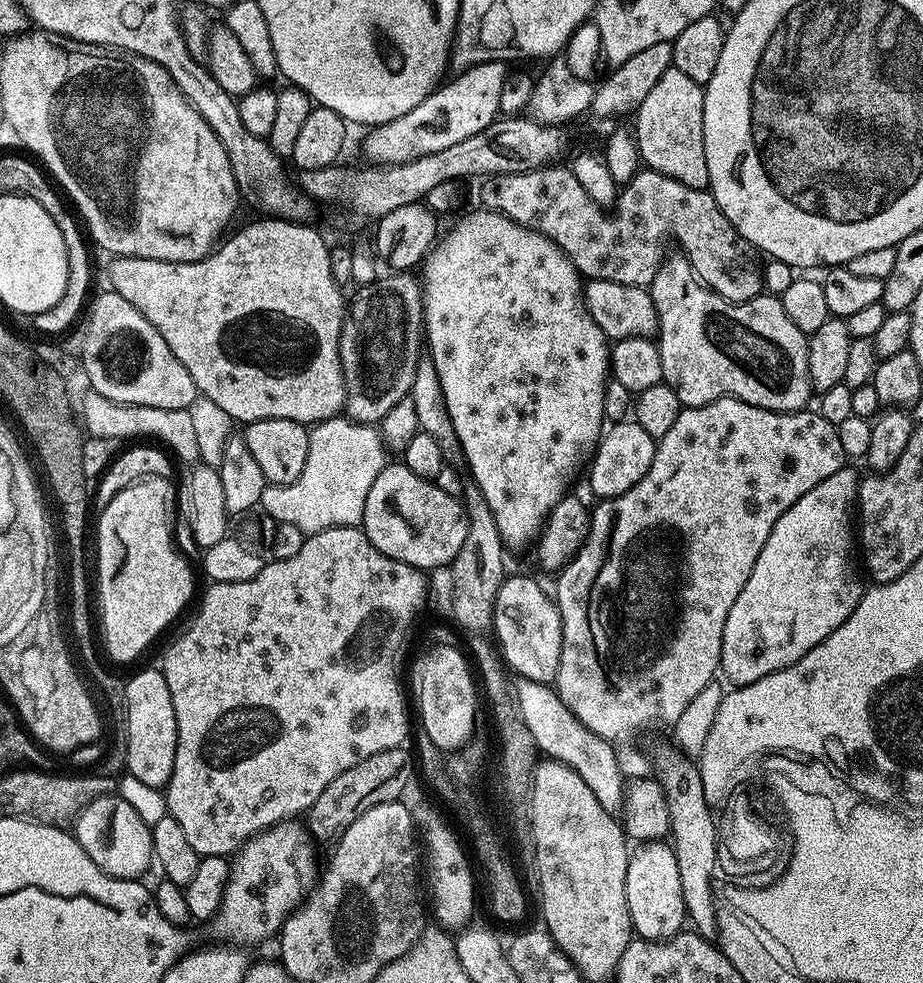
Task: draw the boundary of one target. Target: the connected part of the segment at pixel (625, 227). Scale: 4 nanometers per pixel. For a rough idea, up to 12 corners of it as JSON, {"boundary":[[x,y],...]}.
{"boundary":[[567,167],[491,177],[484,200],[588,280],[648,288],[667,240],[741,304],[761,253],[711,191],[637,174],[612,213]]}

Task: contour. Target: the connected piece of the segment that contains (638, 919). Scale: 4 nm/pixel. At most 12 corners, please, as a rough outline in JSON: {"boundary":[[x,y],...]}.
{"boundary":[[668,842],[628,857],[626,902],[639,939],[670,940],[686,924]]}

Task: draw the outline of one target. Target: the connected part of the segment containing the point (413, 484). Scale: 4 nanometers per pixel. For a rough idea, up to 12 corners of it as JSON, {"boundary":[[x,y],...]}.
{"boundary":[[384,465],[362,531],[411,568],[451,565],[467,510],[459,495]]}

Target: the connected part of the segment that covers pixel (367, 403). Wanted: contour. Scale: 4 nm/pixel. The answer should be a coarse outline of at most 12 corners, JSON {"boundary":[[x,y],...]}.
{"boundary":[[393,271],[351,297],[346,412],[373,425],[409,395],[424,289]]}

